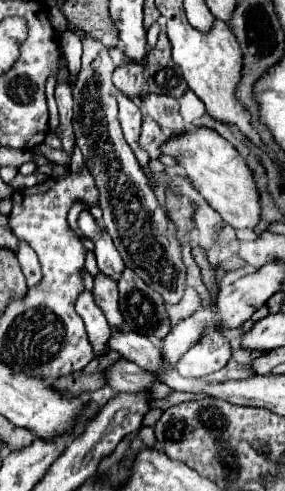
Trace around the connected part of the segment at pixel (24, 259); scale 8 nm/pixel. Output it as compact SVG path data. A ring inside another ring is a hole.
M20 242L16 256L18 256L20 268L28 280L28 286L36 286L42 280L42 270L40 270L40 262L36 258L36 252L30 246L24 246L24 242Z

